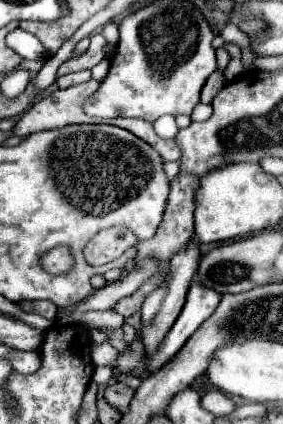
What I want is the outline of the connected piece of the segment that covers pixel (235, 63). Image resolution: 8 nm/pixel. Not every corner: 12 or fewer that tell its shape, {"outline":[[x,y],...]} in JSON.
{"outline":[[233,44],[225,50],[231,54],[229,66],[224,70],[227,82],[245,73],[241,64],[241,50]]}

